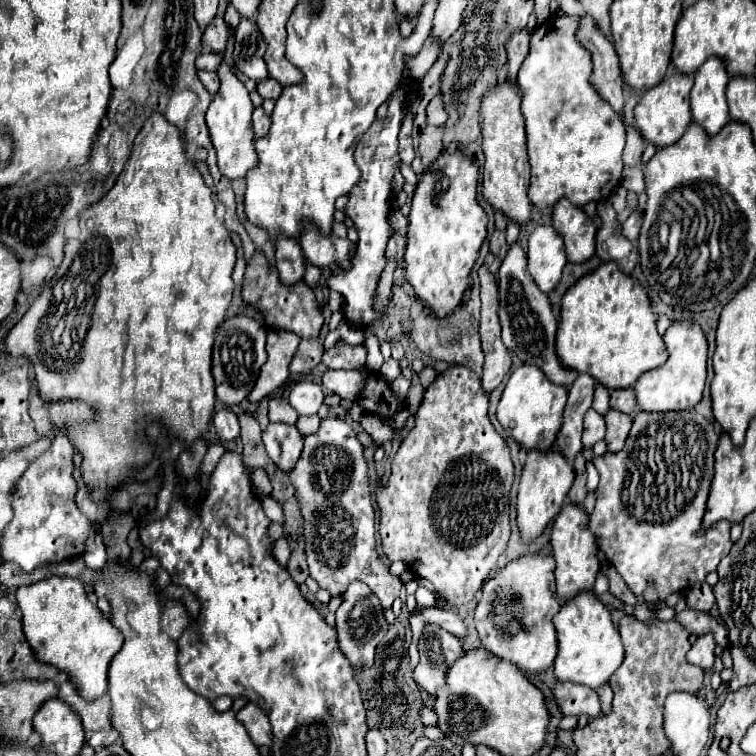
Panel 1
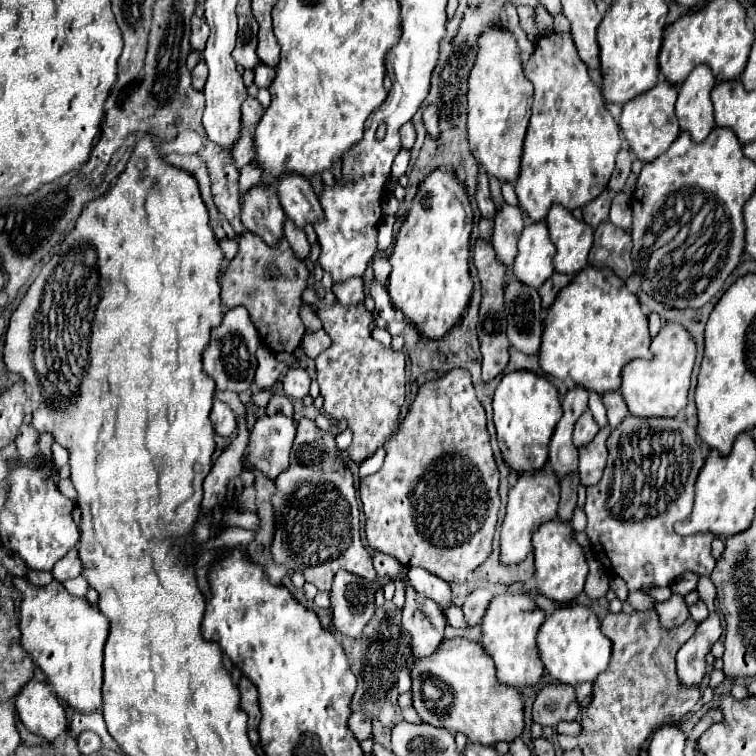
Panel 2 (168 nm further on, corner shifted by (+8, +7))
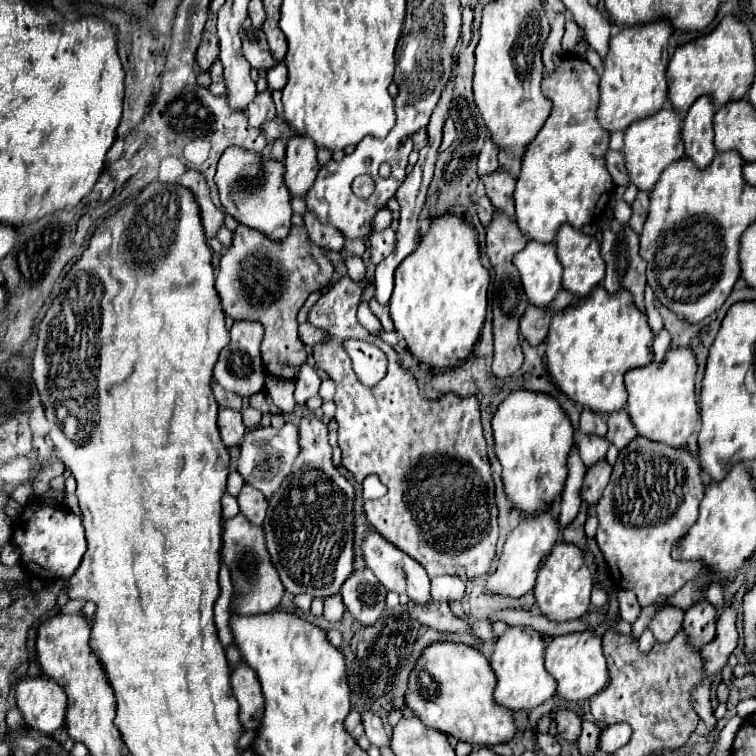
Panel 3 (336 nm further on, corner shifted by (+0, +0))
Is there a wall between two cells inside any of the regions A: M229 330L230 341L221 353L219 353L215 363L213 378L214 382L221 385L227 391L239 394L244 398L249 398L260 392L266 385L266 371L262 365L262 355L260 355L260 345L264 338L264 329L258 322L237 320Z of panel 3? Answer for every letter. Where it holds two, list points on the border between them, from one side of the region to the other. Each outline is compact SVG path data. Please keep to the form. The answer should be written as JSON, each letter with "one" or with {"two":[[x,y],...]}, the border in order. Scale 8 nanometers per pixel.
{"A":"one"}

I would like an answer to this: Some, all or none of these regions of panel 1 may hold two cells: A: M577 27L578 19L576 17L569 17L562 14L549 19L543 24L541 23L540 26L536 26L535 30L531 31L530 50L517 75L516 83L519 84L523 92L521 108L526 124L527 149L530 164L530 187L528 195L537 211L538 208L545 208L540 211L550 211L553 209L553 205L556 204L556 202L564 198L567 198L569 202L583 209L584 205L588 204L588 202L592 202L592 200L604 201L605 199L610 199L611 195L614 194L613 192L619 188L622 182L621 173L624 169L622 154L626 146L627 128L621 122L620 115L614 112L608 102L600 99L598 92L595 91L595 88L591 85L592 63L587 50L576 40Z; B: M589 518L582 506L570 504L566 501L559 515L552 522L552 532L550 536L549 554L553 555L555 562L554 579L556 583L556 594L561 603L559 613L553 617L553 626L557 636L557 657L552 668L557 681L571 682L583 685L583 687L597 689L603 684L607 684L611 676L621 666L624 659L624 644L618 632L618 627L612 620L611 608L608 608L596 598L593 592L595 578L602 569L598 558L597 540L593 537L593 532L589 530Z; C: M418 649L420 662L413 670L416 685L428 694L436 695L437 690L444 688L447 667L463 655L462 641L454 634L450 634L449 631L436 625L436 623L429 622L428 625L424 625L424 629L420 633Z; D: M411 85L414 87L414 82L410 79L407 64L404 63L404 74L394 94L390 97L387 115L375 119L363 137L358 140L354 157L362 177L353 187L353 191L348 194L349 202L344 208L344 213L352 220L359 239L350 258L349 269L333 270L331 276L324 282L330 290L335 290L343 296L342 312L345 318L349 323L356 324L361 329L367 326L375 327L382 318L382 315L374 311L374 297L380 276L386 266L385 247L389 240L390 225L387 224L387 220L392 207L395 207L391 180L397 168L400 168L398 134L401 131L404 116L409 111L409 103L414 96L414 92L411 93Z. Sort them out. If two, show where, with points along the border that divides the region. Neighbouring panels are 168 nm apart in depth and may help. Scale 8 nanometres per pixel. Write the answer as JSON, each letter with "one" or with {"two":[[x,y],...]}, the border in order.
{"A":"one","B":{"two":[[592,591],[580,591],[573,598],[561,604]]},"C":"one","D":"one"}

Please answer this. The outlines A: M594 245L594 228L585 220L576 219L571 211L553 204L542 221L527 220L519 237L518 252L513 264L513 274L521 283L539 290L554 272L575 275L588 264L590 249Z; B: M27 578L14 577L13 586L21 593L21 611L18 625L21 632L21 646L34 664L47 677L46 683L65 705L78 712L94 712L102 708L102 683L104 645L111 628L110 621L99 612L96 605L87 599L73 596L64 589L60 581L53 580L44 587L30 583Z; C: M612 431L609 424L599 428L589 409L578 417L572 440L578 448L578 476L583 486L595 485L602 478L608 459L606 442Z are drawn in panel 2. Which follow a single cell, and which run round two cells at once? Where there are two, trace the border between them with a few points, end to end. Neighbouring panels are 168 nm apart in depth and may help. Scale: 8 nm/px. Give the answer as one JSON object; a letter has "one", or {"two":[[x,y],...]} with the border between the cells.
{"A":{"two":[[545,219],[549,238],[555,247],[555,254],[552,259],[554,271]]},"B":"one","C":{"two":[[600,428],[588,443],[578,448]]}}

